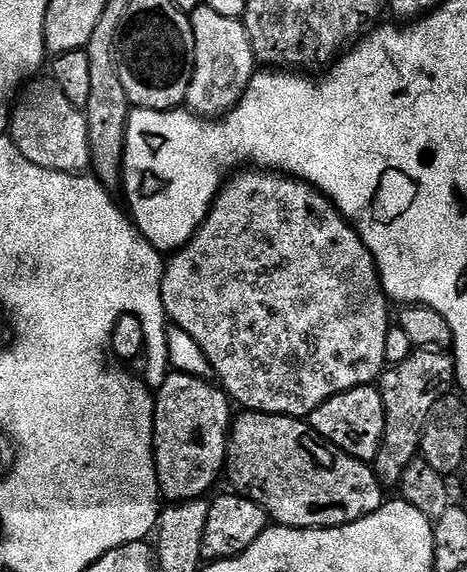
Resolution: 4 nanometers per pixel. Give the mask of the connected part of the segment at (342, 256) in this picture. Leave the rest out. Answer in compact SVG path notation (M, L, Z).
M238 171L233 174L218 190L217 197L214 198L214 205L210 209L210 213L204 219L202 226L198 228L198 233L189 241L187 245L183 245L181 249L173 254L174 257L165 262L162 270L162 302L166 308L166 316L177 328L183 329L188 335L192 335L192 339L196 339L196 343L200 345L200 351L204 351L204 355L208 355L208 363L211 370L216 374L217 384L225 389L227 397L235 406L241 407L246 411L255 413L275 413L276 415L284 415L285 417L296 417L299 419L309 418L312 411L316 411L316 407L320 407L328 399L332 399L336 395L340 395L344 391L352 391L361 385L374 385L381 378L384 370L387 368L386 356L384 355L384 343L388 340L388 331L392 327L392 309L388 304L388 298L382 292L382 282L378 280L378 268L374 266L372 255L368 251L368 247L360 239L360 235L352 228L349 223L343 219L338 213L338 208L328 200L325 195L314 188L306 181L299 181L297 177L288 177L277 171L250 171L254 173L242 173L246 171Z

